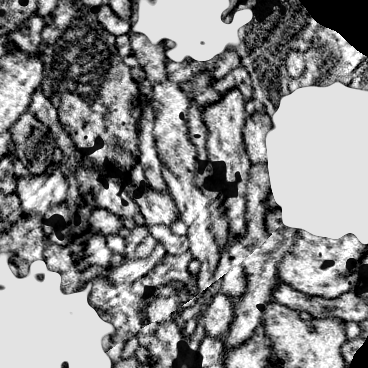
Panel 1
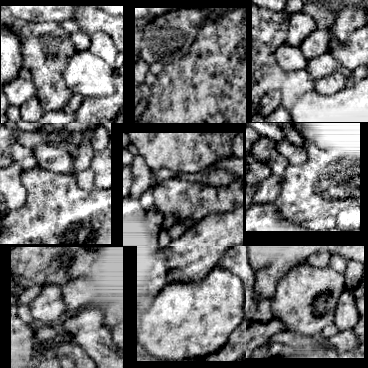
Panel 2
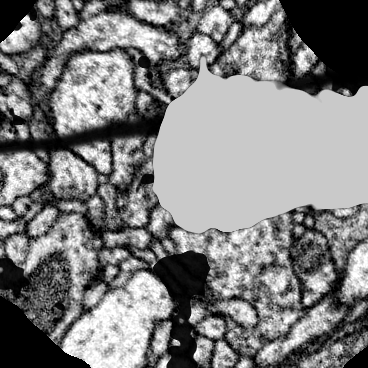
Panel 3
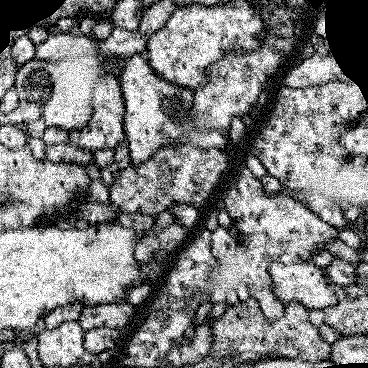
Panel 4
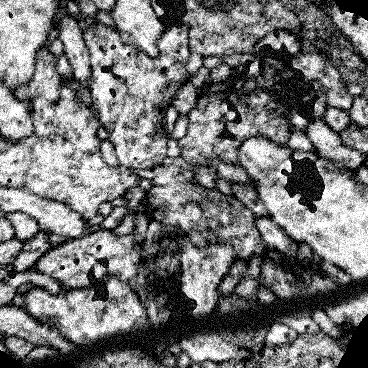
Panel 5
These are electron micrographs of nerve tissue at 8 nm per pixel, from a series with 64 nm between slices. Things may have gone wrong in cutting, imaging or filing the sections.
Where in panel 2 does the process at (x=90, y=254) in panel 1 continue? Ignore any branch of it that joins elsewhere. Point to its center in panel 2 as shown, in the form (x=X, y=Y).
(x=100, y=142)

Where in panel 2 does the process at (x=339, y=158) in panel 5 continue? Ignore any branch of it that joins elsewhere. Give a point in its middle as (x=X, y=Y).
(x=327, y=65)

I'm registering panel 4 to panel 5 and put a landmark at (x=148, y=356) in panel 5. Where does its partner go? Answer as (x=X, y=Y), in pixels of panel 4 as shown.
(x=97, y=12)

